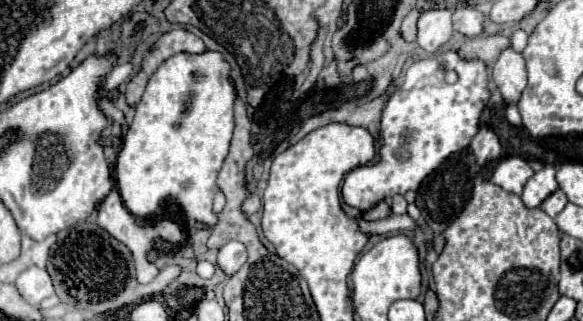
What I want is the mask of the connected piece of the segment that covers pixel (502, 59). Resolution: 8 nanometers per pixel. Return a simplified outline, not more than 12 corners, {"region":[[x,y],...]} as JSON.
{"region":[[506,48],[492,68],[502,98],[516,104],[526,88],[522,54]]}

